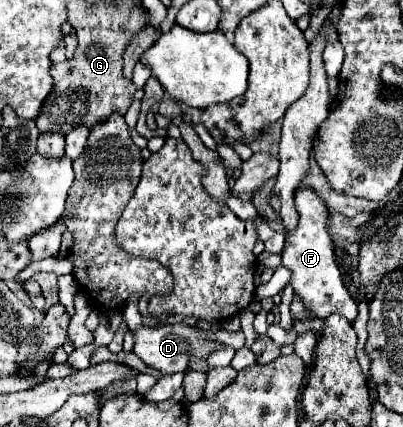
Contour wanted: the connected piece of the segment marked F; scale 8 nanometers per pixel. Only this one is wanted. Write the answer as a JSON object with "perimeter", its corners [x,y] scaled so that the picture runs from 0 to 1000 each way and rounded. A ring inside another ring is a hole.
{"perimeter":[[[739,438],[730,471],[744,518],[734,541],[715,560],[710,583],[700,588],[700,621],[710,621],[725,635],[720,663],[730,681],[749,696],[759,724],[769,724],[779,738],[804,747],[819,733],[839,733],[844,742],[859,742],[868,756],[878,756],[888,738],[888,719],[849,663],[849,644],[829,607],[829,574],[814,546],[814,513],[824,494],[809,485],[799,461],[769,438]]]}

